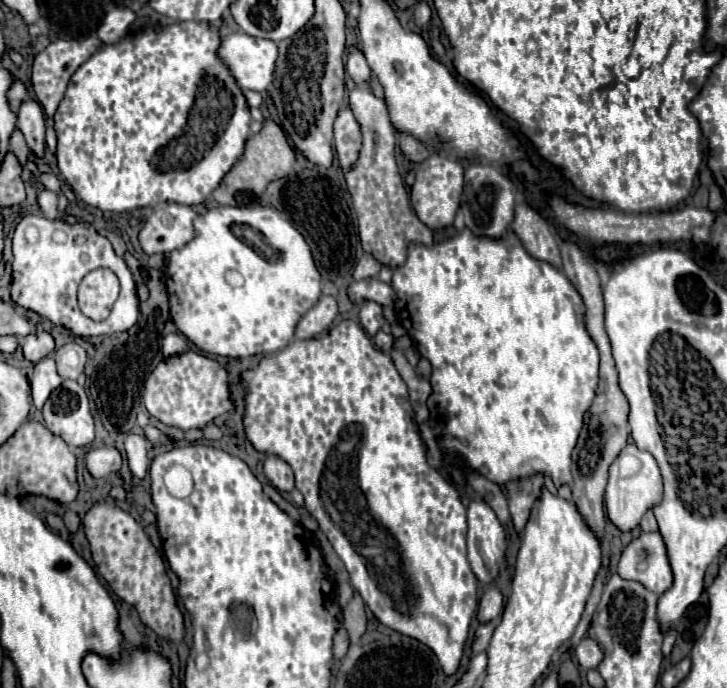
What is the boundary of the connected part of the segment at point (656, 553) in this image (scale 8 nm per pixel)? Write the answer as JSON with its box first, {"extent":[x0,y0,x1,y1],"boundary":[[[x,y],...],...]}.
{"extent":[618,533,672,595],"boundary":[[[642,533],[622,551],[618,563],[622,579],[638,581],[648,591],[662,595],[672,585],[672,569],[660,533]]]}

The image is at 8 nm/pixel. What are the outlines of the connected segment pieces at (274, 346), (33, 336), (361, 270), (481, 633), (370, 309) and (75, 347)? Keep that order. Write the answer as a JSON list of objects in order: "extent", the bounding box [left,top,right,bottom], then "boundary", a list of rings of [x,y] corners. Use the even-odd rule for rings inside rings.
[{"extent":[166,203,322,359],"boundary":[[[251,203],[243,206],[218,206],[208,209],[206,213],[198,215],[194,219],[194,231],[196,237],[192,241],[188,241],[182,249],[172,251],[170,259],[168,259],[168,269],[166,269],[166,289],[168,289],[168,299],[170,299],[170,315],[172,321],[176,323],[176,327],[188,337],[188,341],[192,341],[200,351],[210,353],[210,355],[220,355],[220,357],[232,357],[232,359],[244,359],[250,355],[274,355],[276,351],[284,349],[292,339],[294,339],[294,331],[296,331],[296,323],[300,321],[300,317],[316,305],[316,301],[320,299],[322,293],[322,275],[312,259],[310,247],[304,241],[304,237],[286,221],[286,217],[280,217],[280,211],[275,207],[264,207],[259,203]]]},{"extent":[22,331,54,363],"boundary":[[[46,331],[30,333],[30,335],[24,337],[22,349],[24,349],[24,357],[28,361],[38,363],[40,359],[48,357],[54,351],[54,337],[50,333],[46,333]]]},{"extent":[354,255,380,281],"boundary":[[[362,255],[362,259],[356,263],[354,267],[354,281],[360,281],[360,279],[368,279],[368,277],[376,277],[380,271],[380,263],[372,257],[372,255]]]},{"extent":[472,623,494,655],"boundary":[[[486,623],[486,625],[480,625],[476,629],[474,641],[472,641],[472,655],[478,655],[478,653],[482,653],[488,647],[492,631],[494,631],[494,623]]]},{"extent":[360,301,384,337],"boundary":[[[366,301],[360,309],[360,325],[364,327],[364,331],[374,337],[376,331],[384,325],[384,315],[382,315],[382,307],[374,301]]]},{"extent":[54,343,86,379],"boundary":[[[66,343],[56,351],[54,359],[62,379],[78,379],[86,365],[86,351],[78,343]]]}]

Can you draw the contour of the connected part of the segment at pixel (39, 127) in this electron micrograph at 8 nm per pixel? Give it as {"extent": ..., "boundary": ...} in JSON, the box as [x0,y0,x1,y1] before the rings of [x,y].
{"extent":[18,99,44,157],"boundary":[[[30,99],[20,105],[18,111],[18,127],[24,133],[28,147],[42,157],[44,155],[44,113],[38,101]]]}

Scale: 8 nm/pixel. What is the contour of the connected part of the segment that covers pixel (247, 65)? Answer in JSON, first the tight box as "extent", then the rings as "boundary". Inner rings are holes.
{"extent":[216,31,278,91],"boundary":[[[242,31],[228,33],[220,37],[220,47],[216,51],[224,63],[228,63],[228,69],[232,71],[232,77],[236,83],[240,83],[242,89],[250,91],[266,91],[266,87],[272,83],[274,77],[274,61],[278,57],[278,47],[270,39],[256,39],[252,35],[246,35]]]}

